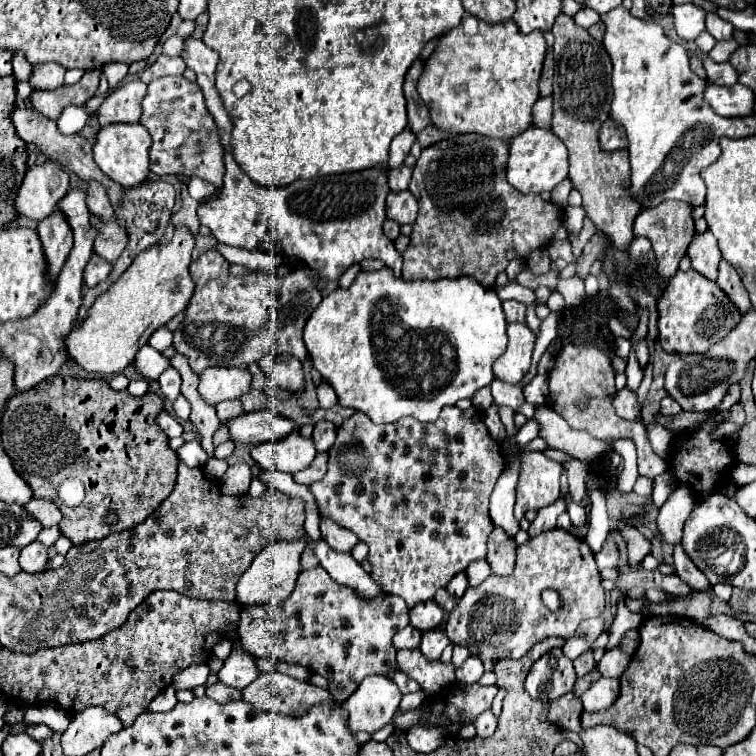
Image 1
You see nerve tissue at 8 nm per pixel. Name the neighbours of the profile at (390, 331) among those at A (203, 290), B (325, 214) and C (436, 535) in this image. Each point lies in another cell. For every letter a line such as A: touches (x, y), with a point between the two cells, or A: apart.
A: touches (306, 323)
B: touches (393, 271)
C: touches (404, 416)

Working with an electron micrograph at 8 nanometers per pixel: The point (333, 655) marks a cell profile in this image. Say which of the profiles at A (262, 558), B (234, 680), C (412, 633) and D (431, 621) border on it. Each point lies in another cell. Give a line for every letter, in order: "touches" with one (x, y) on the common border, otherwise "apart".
A: touches (274, 598)
B: touches (244, 648)
C: touches (394, 634)
D: touches (409, 616)

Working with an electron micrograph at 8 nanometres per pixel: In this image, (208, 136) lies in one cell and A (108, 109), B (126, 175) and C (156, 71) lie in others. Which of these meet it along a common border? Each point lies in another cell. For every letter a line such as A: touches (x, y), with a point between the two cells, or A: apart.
A: touches (142, 102)
B: touches (150, 144)
C: touches (164, 76)

